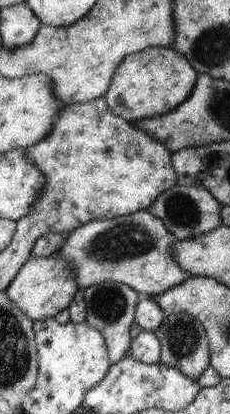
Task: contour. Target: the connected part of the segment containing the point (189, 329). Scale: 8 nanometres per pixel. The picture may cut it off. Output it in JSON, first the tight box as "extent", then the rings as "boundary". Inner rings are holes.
{"extent":[154,313,211,381],"boundary":[[[190,313],[166,315],[164,323],[154,333],[161,343],[161,362],[180,370],[182,374],[198,381],[211,364],[211,349],[208,334],[202,322]]]}

